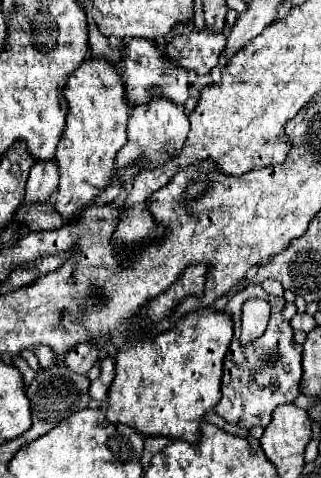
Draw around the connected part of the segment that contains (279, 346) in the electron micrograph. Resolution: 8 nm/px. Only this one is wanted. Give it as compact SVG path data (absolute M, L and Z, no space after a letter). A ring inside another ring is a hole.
M249 284L241 292L237 292L225 306L225 312L233 316L235 336L231 340L231 352L227 352L227 372L223 372L221 382L221 402L215 406L215 412L229 424L241 424L251 428L255 424L267 426L273 418L273 410L281 404L293 402L301 394L301 346L293 340L291 322L283 318L285 298L277 298L267 294L259 284ZM249 298L263 298L271 306L271 318L263 340L253 340L251 346L241 346L241 308Z

